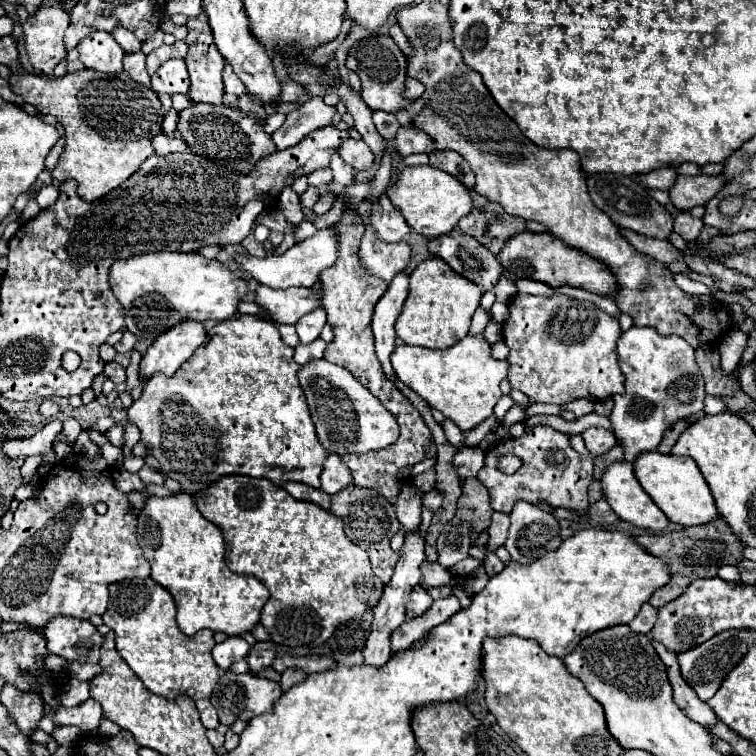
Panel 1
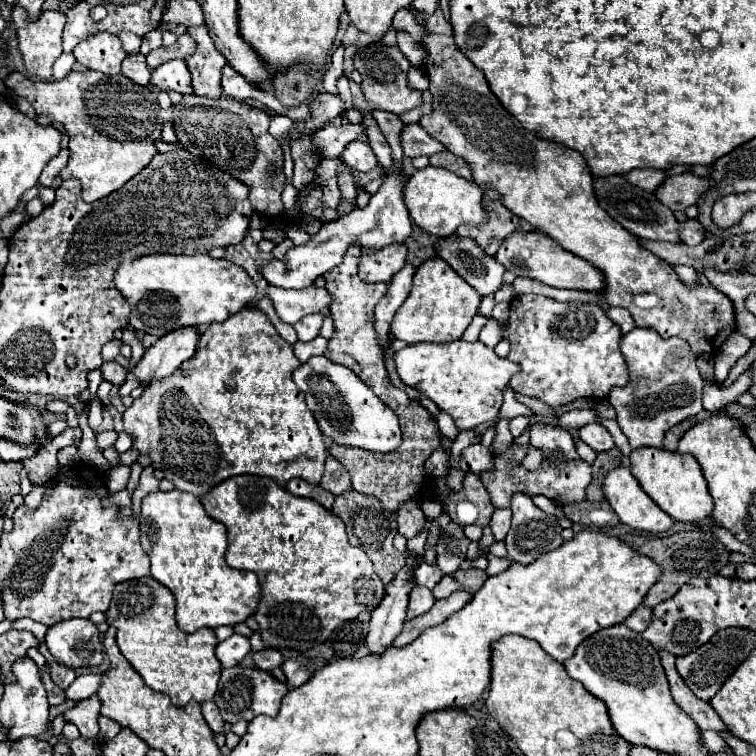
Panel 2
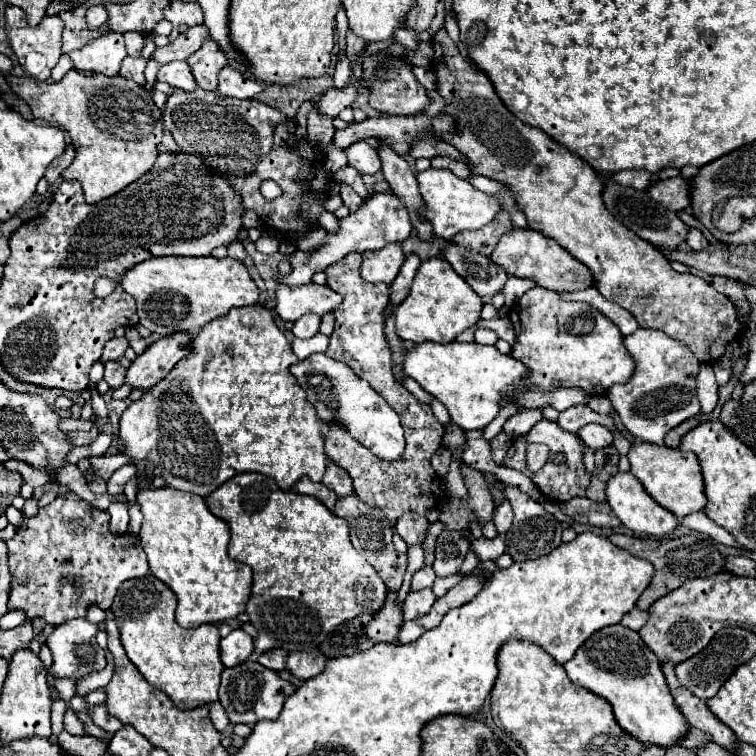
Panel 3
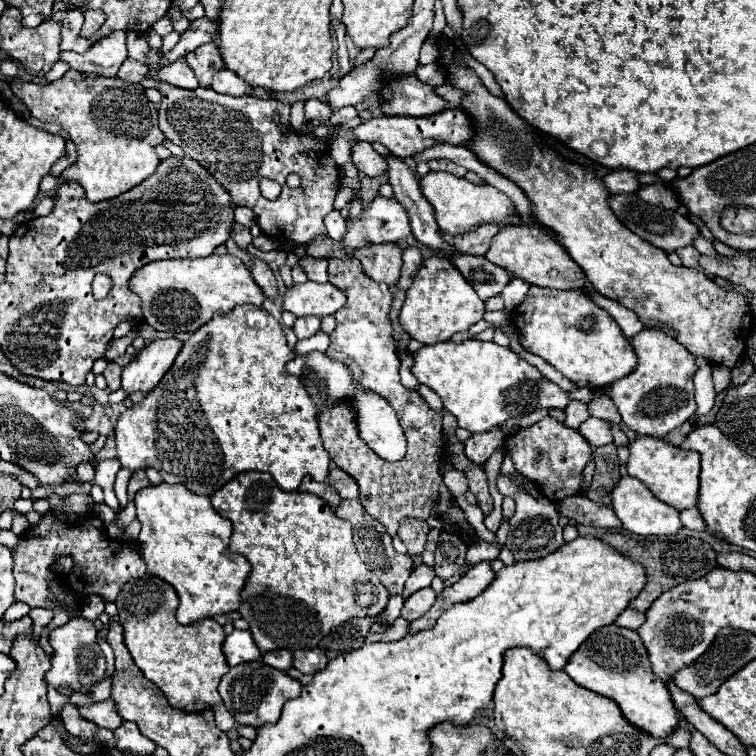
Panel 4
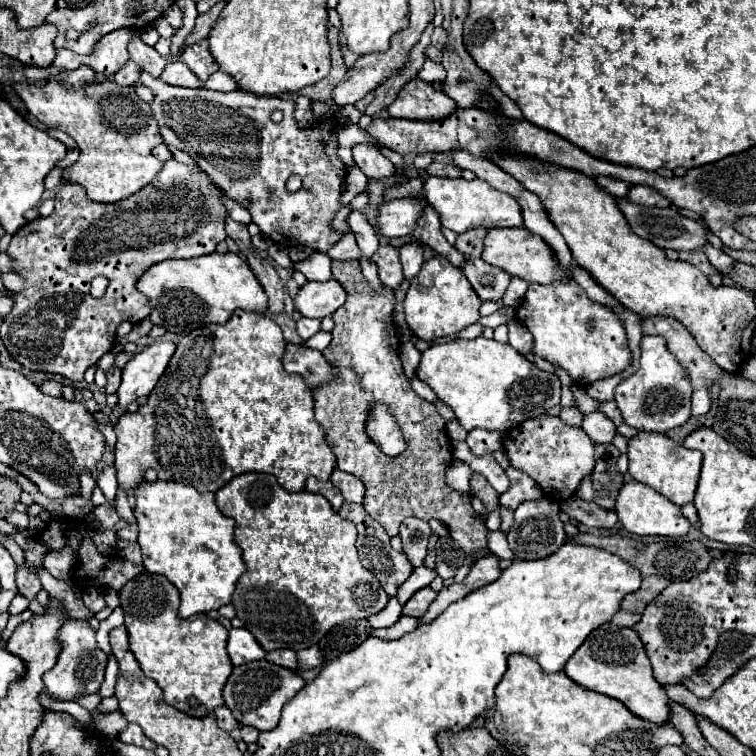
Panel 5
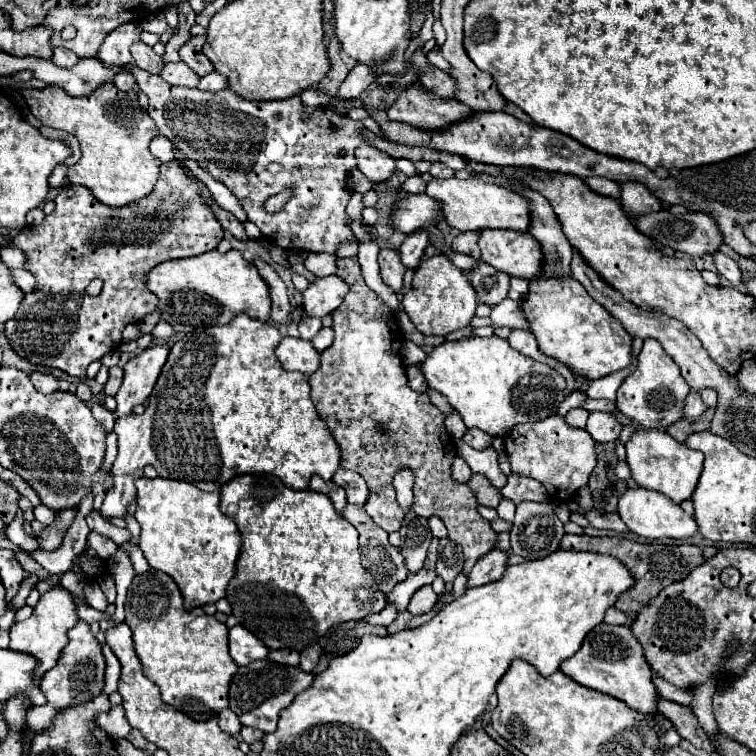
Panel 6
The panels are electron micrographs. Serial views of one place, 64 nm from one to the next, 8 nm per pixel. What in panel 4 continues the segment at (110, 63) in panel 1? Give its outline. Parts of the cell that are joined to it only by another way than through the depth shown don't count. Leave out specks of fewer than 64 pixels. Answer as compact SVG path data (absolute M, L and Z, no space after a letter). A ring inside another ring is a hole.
M112 32L110 36L98 40L88 52L76 54L76 52L62 52L60 60L68 62L70 68L84 72L88 76L116 76L120 64L126 60L126 34L124 32Z

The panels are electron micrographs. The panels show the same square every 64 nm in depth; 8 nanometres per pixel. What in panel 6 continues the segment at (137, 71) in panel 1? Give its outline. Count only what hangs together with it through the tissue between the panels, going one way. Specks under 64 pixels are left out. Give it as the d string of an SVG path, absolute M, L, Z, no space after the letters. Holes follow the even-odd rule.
M118 72L118 76L114 76L114 84L120 88L120 90L124 90L124 92L128 92L128 90L132 90L134 86L136 86L136 80L134 80L134 76L130 74L130 72Z

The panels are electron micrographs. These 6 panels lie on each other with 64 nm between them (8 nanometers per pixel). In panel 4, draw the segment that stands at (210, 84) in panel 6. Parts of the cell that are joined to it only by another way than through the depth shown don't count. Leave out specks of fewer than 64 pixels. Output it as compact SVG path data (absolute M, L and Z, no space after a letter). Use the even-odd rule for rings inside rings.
M224 68L214 76L212 82L212 90L220 92L220 94L230 94L230 96L246 96L252 94L254 88L250 84L246 84L244 80L240 80L240 76L236 76L232 70Z

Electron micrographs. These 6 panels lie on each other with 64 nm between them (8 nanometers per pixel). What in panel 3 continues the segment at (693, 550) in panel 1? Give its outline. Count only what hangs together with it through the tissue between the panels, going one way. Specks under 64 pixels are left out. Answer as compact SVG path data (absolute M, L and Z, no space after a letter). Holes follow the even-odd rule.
M612 534L610 540L616 546L628 550L630 554L648 560L656 568L656 574L654 574L650 586L644 590L644 594L640 596L640 600L636 604L642 610L648 610L656 600L660 600L668 592L680 588L680 584L684 584L686 580L714 576L716 572L724 570L724 556L718 552L716 542L714 540L710 542L708 538L702 538L696 534L686 534L686 536L678 536L678 538L662 538L662 540L638 538L638 536L626 536L626 534Z

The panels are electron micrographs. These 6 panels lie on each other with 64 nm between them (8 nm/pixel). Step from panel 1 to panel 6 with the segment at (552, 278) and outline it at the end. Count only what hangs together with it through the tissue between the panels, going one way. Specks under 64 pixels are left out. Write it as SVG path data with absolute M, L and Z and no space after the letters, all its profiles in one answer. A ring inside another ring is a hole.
M480 232L482 262L506 272L508 276L532 280L542 276L542 252L536 238L528 232Z

